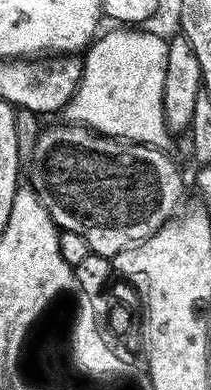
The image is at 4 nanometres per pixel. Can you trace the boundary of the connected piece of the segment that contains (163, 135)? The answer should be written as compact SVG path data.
M111 28L106 32L100 33L95 41L91 43L89 49L86 51L85 57L82 59L83 75L79 81L77 92L69 100L69 104L61 112L62 117L72 126L85 126L95 131L97 134L103 134L106 138L122 138L128 142L141 142L144 146L157 146L160 148L166 147L169 133L167 131L167 124L165 120L165 112L162 108L162 92L165 87L165 68L166 68L166 54L168 39L162 38L159 34L146 34L146 29L143 28Z

